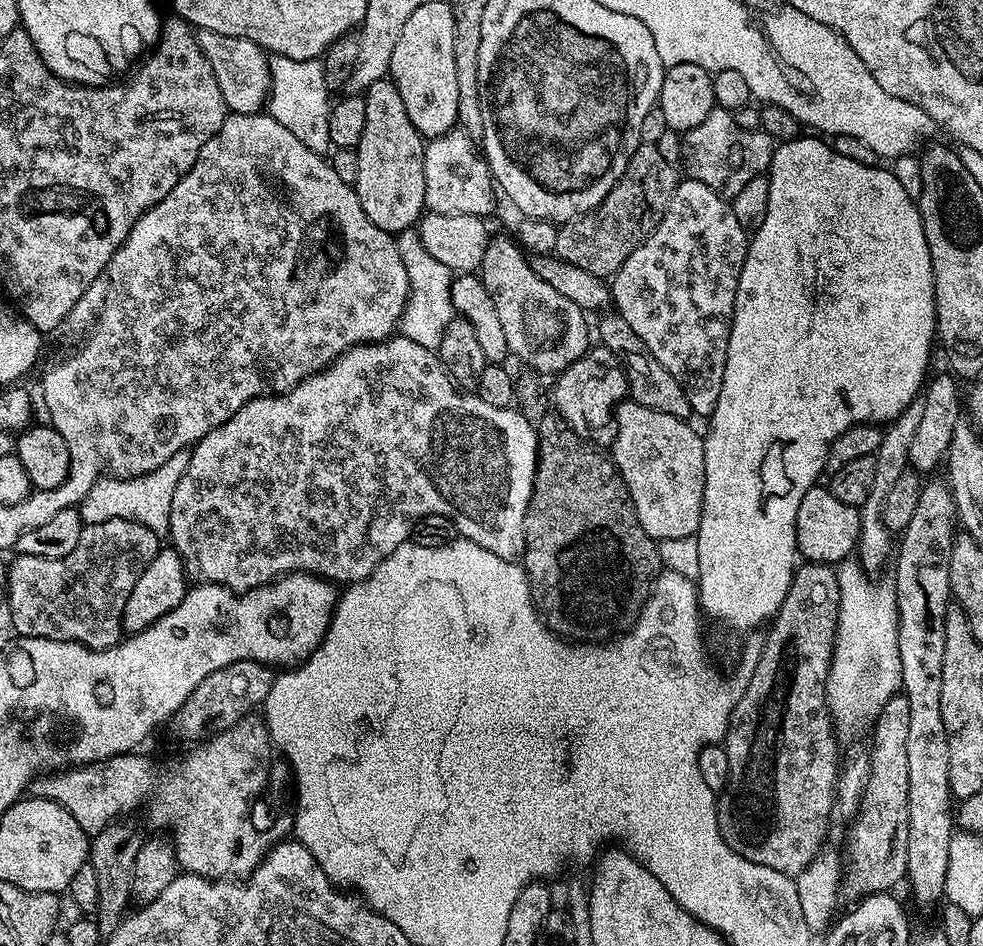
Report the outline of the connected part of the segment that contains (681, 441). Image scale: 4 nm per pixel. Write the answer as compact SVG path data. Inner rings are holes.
M631 398L621 400L616 408L616 436L610 445L610 455L630 494L638 522L642 522L642 530L646 530L646 534L657 542L666 538L695 536L702 518L702 494L706 486L704 437L699 431L696 433L690 424L687 419L652 410Z

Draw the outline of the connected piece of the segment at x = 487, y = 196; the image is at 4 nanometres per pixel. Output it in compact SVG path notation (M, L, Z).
M449 134L429 143L424 149L424 207L429 213L466 214L488 218L496 208L497 189L494 187L488 162L476 152L467 135Z

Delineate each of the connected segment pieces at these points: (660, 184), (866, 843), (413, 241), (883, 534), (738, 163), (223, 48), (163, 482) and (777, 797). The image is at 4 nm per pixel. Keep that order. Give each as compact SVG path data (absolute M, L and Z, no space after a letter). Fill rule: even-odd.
M640 144L634 150L622 178L593 212L557 227L555 255L561 260L601 278L611 278L634 254L634 250L662 222L664 211L678 183L677 165L666 162L654 144Z
M897 694L882 706L882 710L874 717L872 732L872 752L868 757L868 781L860 799L860 806L851 821L852 829L848 832L848 852L852 855L852 869L842 876L842 892L846 897L863 898L877 892L888 892L896 883L907 877L906 870L906 834L908 833L908 811L906 810L906 793L909 763L906 758L906 739L910 727L910 702L906 702L903 694Z
M419 231L401 232L395 241L408 275L408 305L400 316L399 331L406 338L418 342L418 346L436 350L443 338L443 331L454 317L450 298L454 273L427 253L426 246L422 246Z
M923 399L912 400L910 406L906 406L906 410L902 410L902 414L898 414L898 418L891 420L883 429L881 445L875 452L874 486L870 490L870 498L866 498L866 502L860 508L860 542L858 545L858 563L869 574L875 574L887 560L889 563L890 553L894 548L894 536L884 525L882 510L886 502L886 494L890 494L890 486L894 486L894 482L898 482L898 478L904 472L909 471L910 445L918 430L918 422L922 422L923 405ZM888 551L890 551L889 556Z
M713 106L705 120L683 133L680 164L683 171L684 168L688 171L685 172L687 179L702 182L702 186L710 186L710 190L719 196L733 198L746 182L767 173L776 149L777 145L767 133L742 130L742 126L734 122L731 112Z
M199 29L196 41L214 72L214 82L222 90L225 109L232 114L259 113L265 107L268 89L272 87L272 75L268 70L269 57L264 49L246 38L214 34L214 30Z
M187 451L174 454L174 458L167 460L158 470L147 472L144 476L121 478L111 474L101 475L94 482L90 494L79 504L80 516L85 524L97 524L114 518L133 520L146 526L151 532L157 534L167 533L170 526L170 502L174 502L174 490L178 486L178 478L188 465L189 453Z
M804 562L793 571L792 585L782 602L780 609L776 611L770 627L767 629L768 636L763 637L764 649L760 652L758 666L754 666L754 674L742 694L738 698L738 706L734 706L732 717L728 723L728 735L724 737L722 743L730 758L730 774L728 784L724 791L719 793L716 806L716 817L722 838L742 858L754 862L758 866L766 866L770 870L778 870L778 874L783 876L797 877L800 872L810 866L813 859L821 855L824 847L824 839L828 836L828 819L834 816L834 805L836 804L836 792L838 785L838 775L840 772L840 752L836 749L837 733L834 731L832 723L832 713L828 710L828 695L826 694L826 682L828 681L828 671L832 665L832 649L836 642L836 619L840 609L840 591L838 590L837 569L830 564L814 564Z

